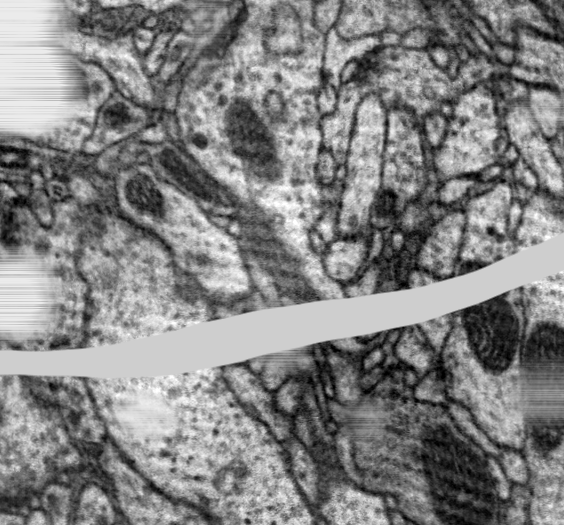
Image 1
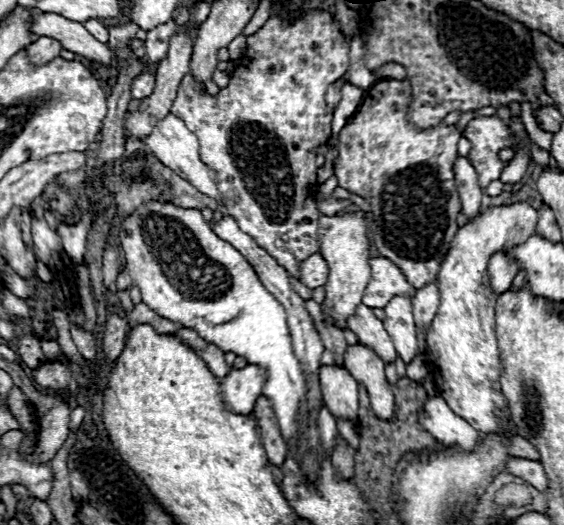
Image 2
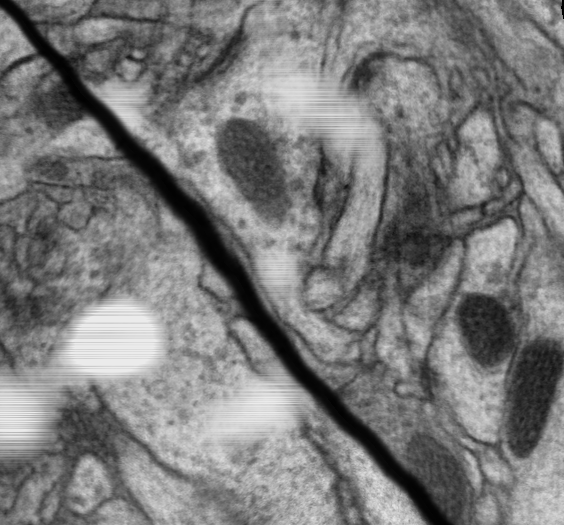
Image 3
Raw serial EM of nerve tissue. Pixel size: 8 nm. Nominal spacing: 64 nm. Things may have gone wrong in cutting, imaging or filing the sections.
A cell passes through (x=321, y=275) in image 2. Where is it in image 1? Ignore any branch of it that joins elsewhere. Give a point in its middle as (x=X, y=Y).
(x=344, y=257)

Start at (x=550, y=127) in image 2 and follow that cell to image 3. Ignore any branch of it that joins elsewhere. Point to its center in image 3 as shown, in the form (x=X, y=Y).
(x=519, y=121)

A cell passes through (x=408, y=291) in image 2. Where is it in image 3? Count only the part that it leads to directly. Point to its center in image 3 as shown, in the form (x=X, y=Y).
(x=355, y=318)

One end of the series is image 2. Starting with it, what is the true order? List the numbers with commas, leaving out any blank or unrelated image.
2, 3, 1

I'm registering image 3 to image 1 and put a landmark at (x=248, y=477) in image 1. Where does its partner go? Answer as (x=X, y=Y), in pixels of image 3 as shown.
(x=264, y=442)

